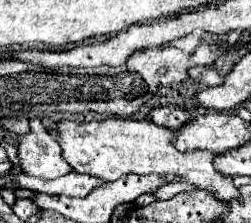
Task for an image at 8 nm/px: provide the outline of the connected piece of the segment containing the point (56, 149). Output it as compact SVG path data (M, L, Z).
M30 119L30 133L20 137L18 157L22 171L30 177L56 179L74 171L64 159L62 149L54 137L48 135L40 119Z

